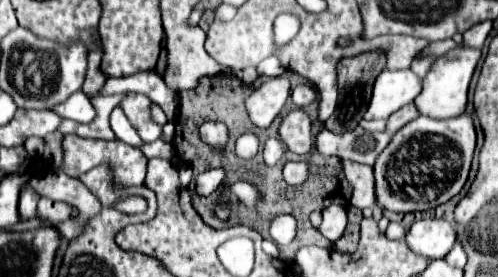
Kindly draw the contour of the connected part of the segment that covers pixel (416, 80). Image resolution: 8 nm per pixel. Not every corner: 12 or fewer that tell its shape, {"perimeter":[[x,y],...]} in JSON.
{"perimeter":[[384,69],[364,119],[388,119],[412,103],[422,79],[412,69]]}

